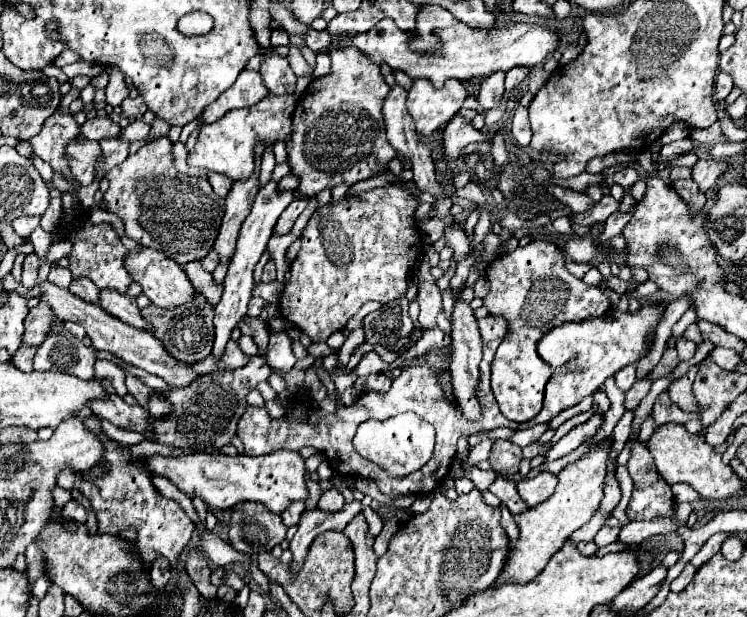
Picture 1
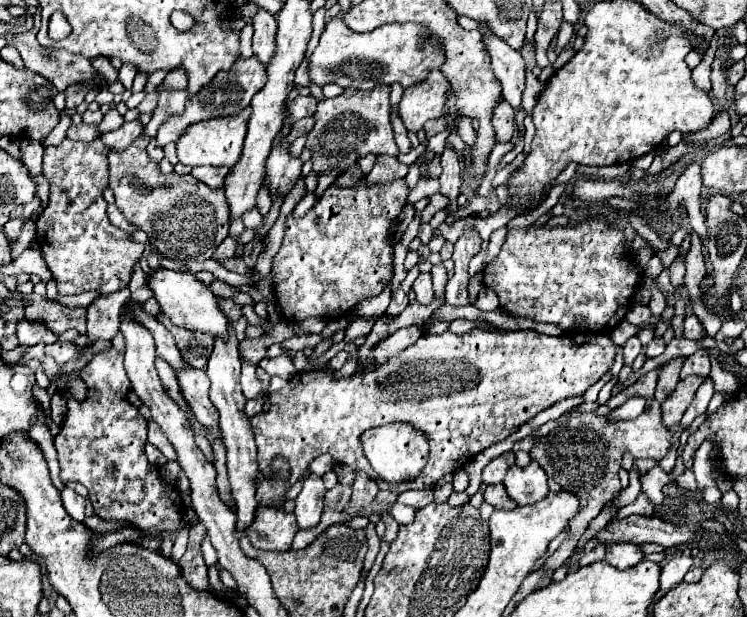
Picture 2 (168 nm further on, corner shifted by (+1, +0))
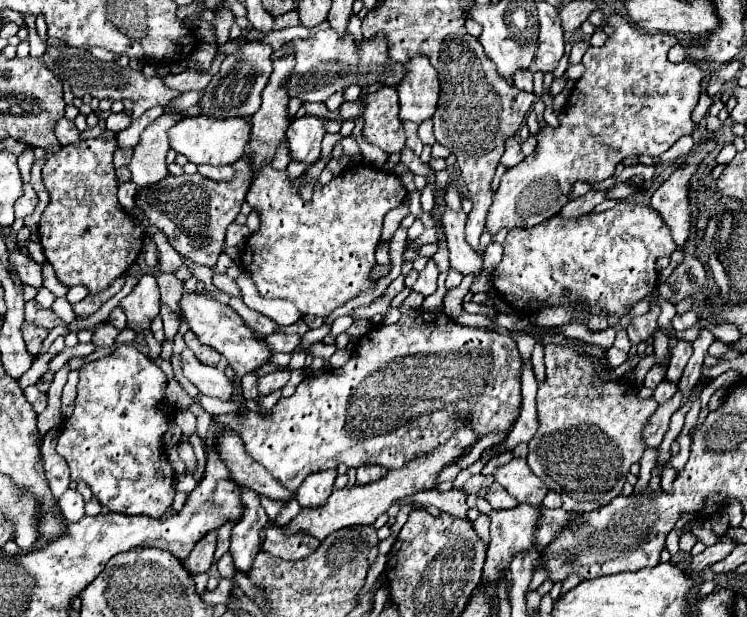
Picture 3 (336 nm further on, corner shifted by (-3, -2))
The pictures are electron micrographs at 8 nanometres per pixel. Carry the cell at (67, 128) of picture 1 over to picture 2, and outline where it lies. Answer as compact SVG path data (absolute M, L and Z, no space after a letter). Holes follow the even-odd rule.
M68 137L62 141L62 145L44 147L44 175L50 181L50 203L36 221L36 231L38 231L36 239L44 255L44 261L58 283L60 295L78 295L84 291L100 291L102 295L116 293L128 287L132 277L132 267L138 263L140 255L144 253L144 247L146 247L144 243L130 241L126 231L114 227L108 221L108 215L106 215L108 203L102 197L102 191L108 187L106 183L108 151L110 149L102 145L100 139L82 143L82 141L72 141Z

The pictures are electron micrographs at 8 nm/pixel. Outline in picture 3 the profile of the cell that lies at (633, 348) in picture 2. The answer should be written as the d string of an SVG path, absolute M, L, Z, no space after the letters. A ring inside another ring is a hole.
M654 301L648 313L634 315L630 319L630 325L628 325L626 331L628 331L628 337L630 337L632 345L638 345L640 341L646 341L656 331L656 327L658 327L658 315L660 315L660 307Z

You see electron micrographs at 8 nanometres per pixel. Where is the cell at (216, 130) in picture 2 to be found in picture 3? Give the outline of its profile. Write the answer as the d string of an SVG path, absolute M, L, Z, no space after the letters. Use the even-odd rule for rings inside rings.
M184 117L168 131L170 147L176 153L182 153L190 163L202 165L232 165L238 157L242 157L248 141L250 141L250 125L244 117L230 119L210 119L210 117Z

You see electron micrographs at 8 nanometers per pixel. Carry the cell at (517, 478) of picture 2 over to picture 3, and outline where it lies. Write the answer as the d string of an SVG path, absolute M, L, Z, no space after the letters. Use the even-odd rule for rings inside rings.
M512 457L506 465L496 467L492 475L518 503L538 507L548 493L546 485L542 485L542 479L530 471L526 457Z

